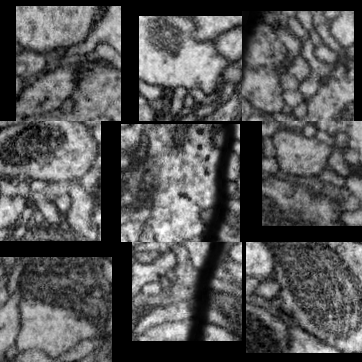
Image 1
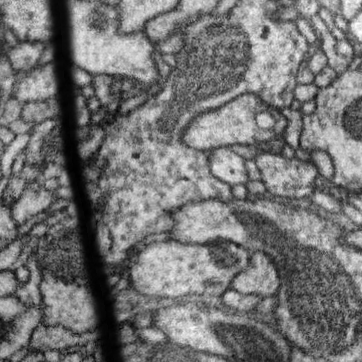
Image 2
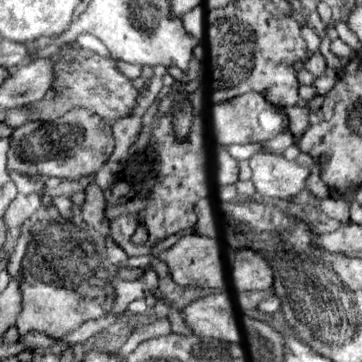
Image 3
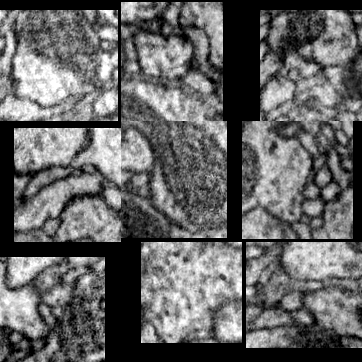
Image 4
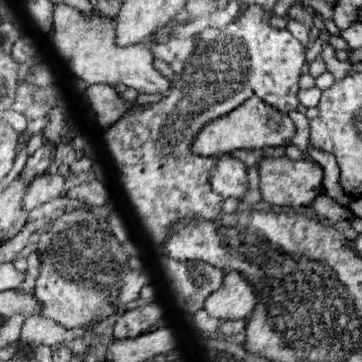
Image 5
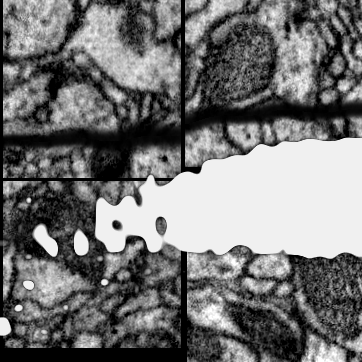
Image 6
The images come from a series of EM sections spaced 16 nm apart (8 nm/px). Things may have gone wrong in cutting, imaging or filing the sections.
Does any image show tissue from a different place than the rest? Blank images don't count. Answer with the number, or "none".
none

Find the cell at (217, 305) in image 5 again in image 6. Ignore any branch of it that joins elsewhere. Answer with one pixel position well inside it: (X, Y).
(274, 263)

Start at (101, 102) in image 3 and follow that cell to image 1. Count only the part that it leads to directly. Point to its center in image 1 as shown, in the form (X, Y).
(104, 91)

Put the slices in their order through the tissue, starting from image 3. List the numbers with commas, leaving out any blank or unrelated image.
3, 1, 6, 2, 4, 5

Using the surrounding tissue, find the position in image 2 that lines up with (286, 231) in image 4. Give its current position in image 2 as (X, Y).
(275, 117)

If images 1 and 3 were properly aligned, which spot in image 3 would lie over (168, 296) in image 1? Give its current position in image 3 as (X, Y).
(153, 312)

